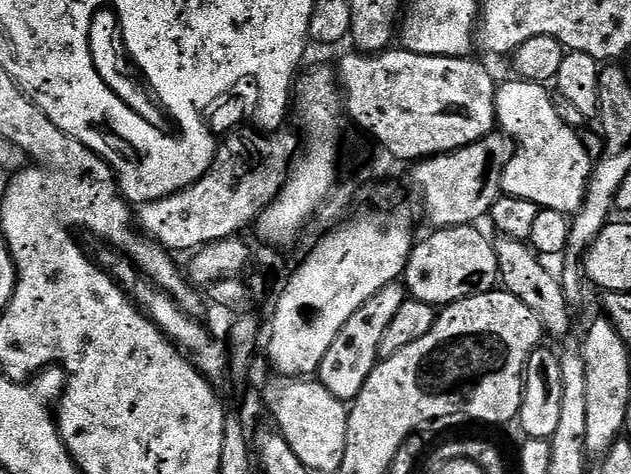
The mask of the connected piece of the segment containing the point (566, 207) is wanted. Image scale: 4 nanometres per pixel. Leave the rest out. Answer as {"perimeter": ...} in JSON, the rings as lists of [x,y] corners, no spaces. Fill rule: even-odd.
{"perimeter":[[[509,79],[497,85],[494,115],[507,137],[522,136],[522,141],[502,165],[501,191],[508,196],[524,198],[538,209],[567,214],[578,212],[586,197],[592,156],[586,153],[578,132],[560,120],[556,114],[555,97],[550,97],[543,85],[533,84],[531,80]]]}

